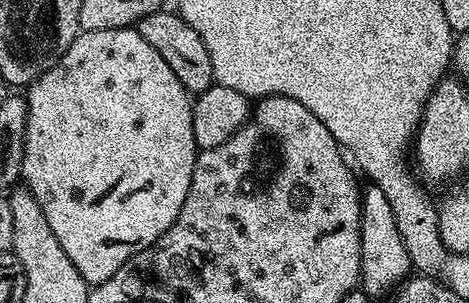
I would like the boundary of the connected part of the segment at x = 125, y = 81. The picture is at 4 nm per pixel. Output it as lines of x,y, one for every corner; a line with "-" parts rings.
135,27
107,28
106,30
94,30
93,32
81,31
74,38
74,42
58,58
58,62
46,74
39,76
34,83
27,85
26,99
28,101
28,117
26,118
26,146
22,158
22,170
20,180
23,187
31,190
32,197
42,206
42,214
46,214
46,222
50,222
50,230
54,230
54,238
62,250
70,257
70,262
78,266
78,274
90,286
106,282
118,271
121,266
134,254
146,250
151,244
156,244
166,230
178,218
182,210
182,202
186,202
186,194
190,194
190,182
194,174
194,162
198,155
198,149
194,142
194,122
192,121
192,100
190,93
184,89
182,82
178,82
174,70
170,65
138,34

